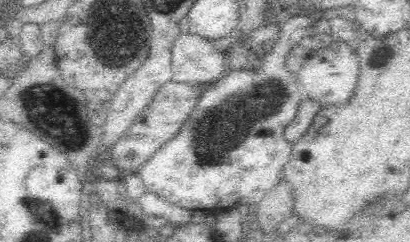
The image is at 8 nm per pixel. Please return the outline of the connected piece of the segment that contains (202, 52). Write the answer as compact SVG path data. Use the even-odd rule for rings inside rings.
M182 34L172 45L173 81L175 83L209 83L225 73L225 57L210 40L195 34Z

